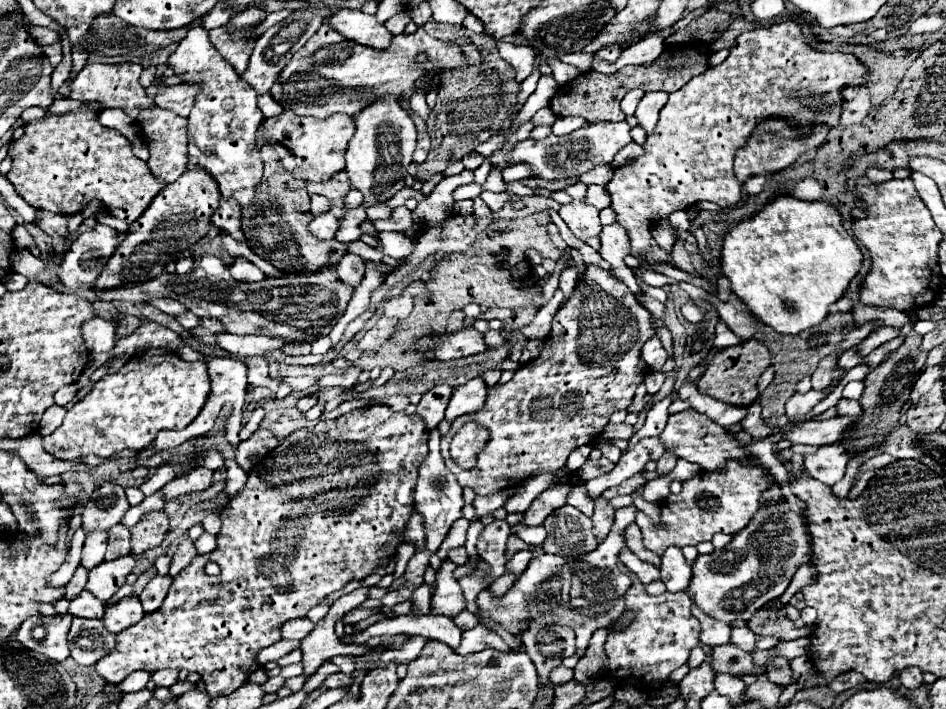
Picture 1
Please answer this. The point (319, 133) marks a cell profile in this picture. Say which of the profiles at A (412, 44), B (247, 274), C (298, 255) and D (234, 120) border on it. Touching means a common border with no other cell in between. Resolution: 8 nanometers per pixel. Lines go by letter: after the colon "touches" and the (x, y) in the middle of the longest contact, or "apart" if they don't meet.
A: touches (317, 117)
B: apart
C: touches (281, 161)
D: touches (256, 132)

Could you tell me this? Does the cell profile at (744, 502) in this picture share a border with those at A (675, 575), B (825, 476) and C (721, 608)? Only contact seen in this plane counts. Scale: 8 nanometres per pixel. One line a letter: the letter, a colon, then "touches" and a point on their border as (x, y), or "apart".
A: touches (669, 547)
B: apart
C: touches (748, 522)

